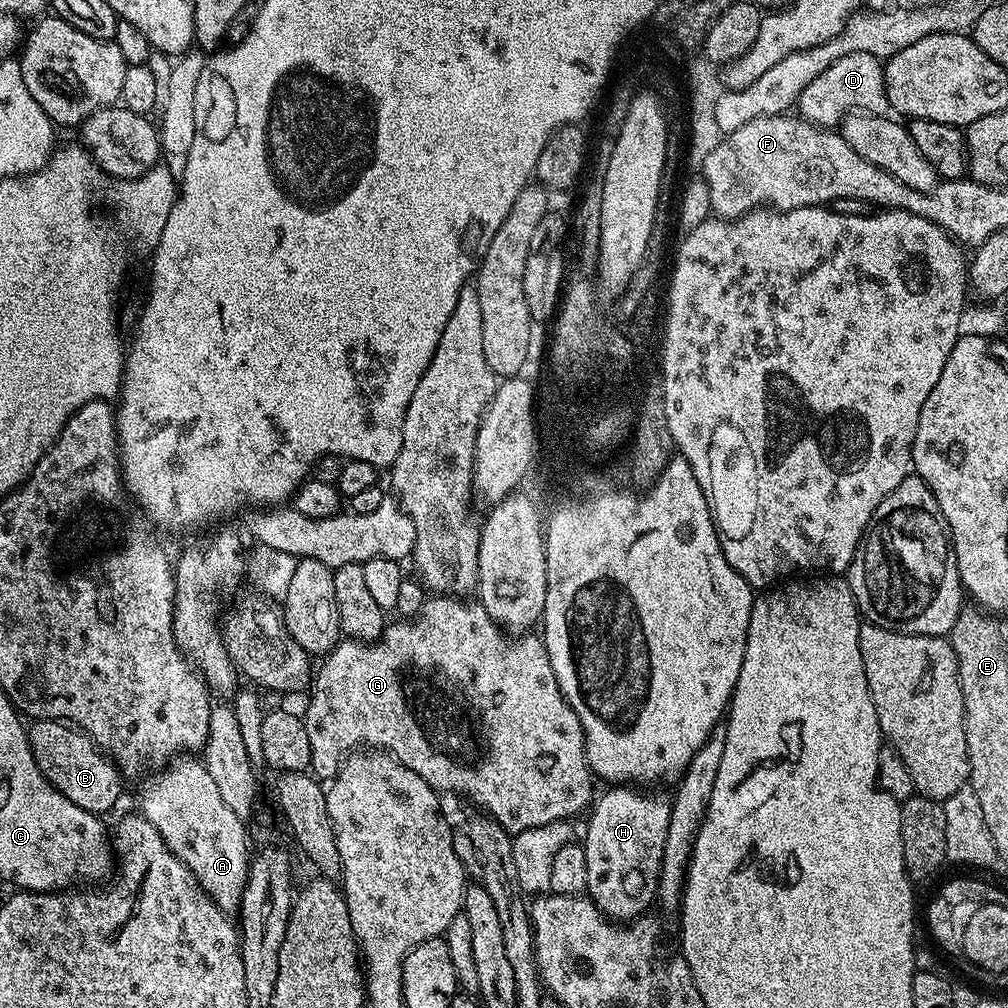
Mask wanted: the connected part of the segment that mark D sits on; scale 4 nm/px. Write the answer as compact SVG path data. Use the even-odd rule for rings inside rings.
M855 52L840 58L806 86L798 101L799 108L798 112L802 118L827 128L837 127L850 111L885 115L889 111L889 99L886 98L883 61L865 52Z

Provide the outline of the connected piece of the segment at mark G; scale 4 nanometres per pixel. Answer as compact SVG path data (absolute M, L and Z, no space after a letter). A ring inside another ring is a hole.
M432 594L425 599L424 605L420 610L411 618L400 618L397 619L397 624L389 623L385 627L384 631L379 636L375 637L371 642L365 642L355 638L344 638L341 639L339 644L333 646L331 652L327 653L323 657L324 660L320 664L320 669L315 669L314 679L311 681L312 684L312 697L308 700L308 705L305 706L304 712L302 711L302 719L306 726L306 738L310 740L310 754L312 755L312 763L310 765L311 775L315 776L317 780L321 782L331 781L332 777L335 776L336 771L340 768L340 765L344 763L346 757L353 750L359 749L361 746L367 746L372 750L383 750L385 752L391 752L396 760L400 764L405 764L410 770L414 770L414 774L418 774L428 783L432 788L435 788L437 793L445 794L444 792L457 792L460 796L469 796L474 803L477 804L477 809L483 810L487 815L491 816L492 819L497 820L503 828L506 829L509 834L515 834L526 830L527 828L533 828L534 826L542 826L543 824L549 824L554 820L568 820L576 816L580 811L587 809L589 805L593 803L594 791L592 792L592 780L594 781L594 773L591 768L588 767L588 759L586 758L586 750L584 749L584 731L582 726L578 722L578 714L574 714L574 710L570 706L570 702L562 694L562 690L558 686L558 678L554 674L554 666L550 660L550 654L546 646L544 645L543 639L539 635L528 636L532 634L509 634L501 625L497 624L496 620L490 615L483 605L479 602L473 602L471 604L468 598L461 598L456 594Z

